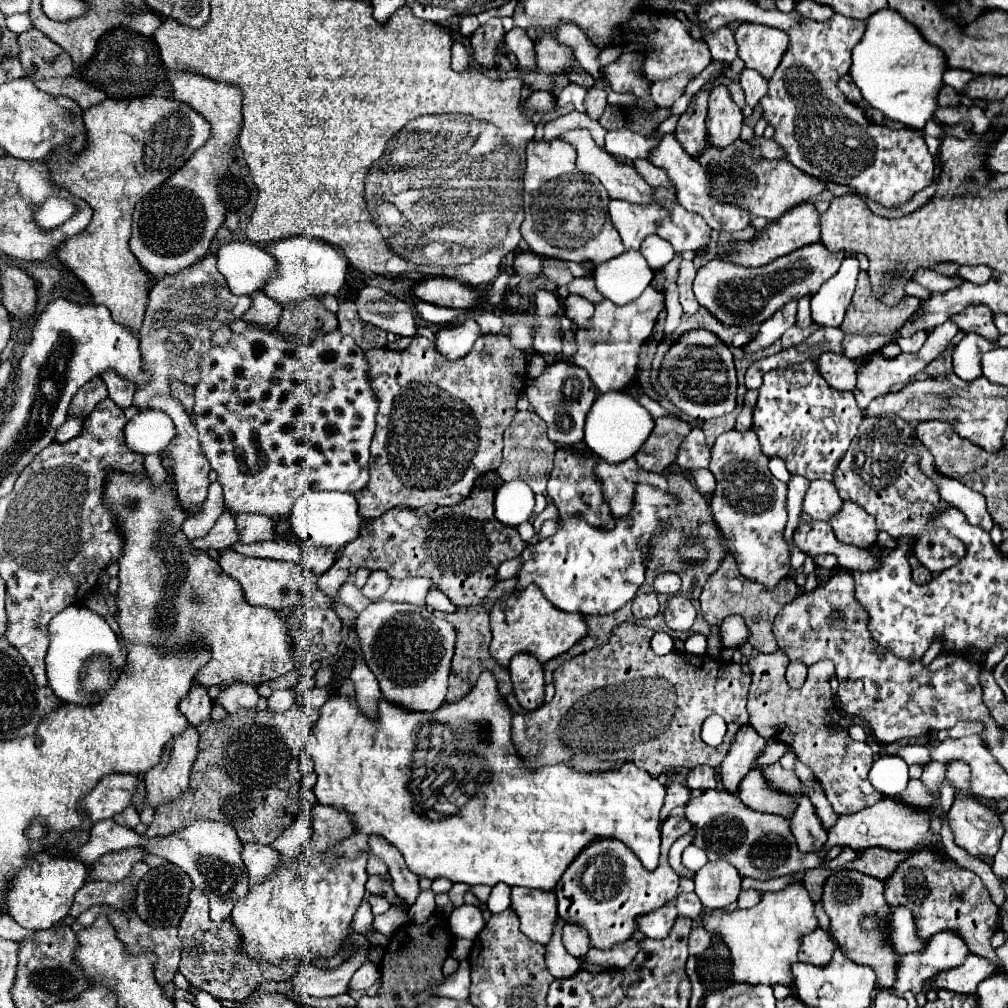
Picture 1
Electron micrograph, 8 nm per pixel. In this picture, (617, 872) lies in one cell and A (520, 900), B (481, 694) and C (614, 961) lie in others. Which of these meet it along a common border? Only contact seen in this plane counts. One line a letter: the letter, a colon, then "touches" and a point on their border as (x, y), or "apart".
A: touches (556, 903)
B: touches (625, 845)
C: touches (613, 944)

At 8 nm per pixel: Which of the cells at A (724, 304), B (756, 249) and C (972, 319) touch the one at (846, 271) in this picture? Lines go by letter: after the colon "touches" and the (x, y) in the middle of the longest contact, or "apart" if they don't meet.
A: touches (832, 275)
B: apart
C: apart

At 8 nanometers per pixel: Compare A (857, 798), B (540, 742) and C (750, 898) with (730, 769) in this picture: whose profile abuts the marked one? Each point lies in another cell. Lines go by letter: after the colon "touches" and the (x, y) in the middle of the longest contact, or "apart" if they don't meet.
A: touches (757, 732)
B: touches (730, 743)
C: apart

